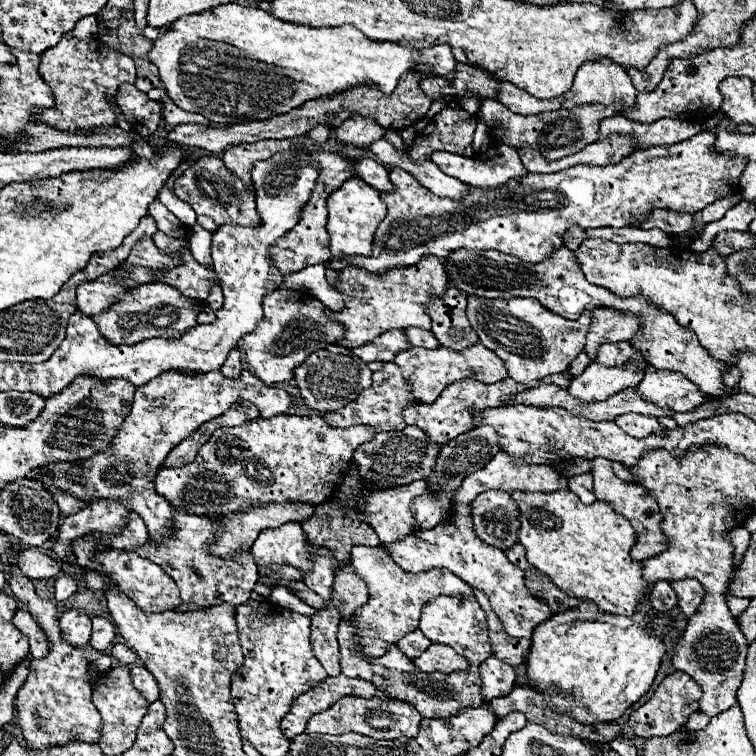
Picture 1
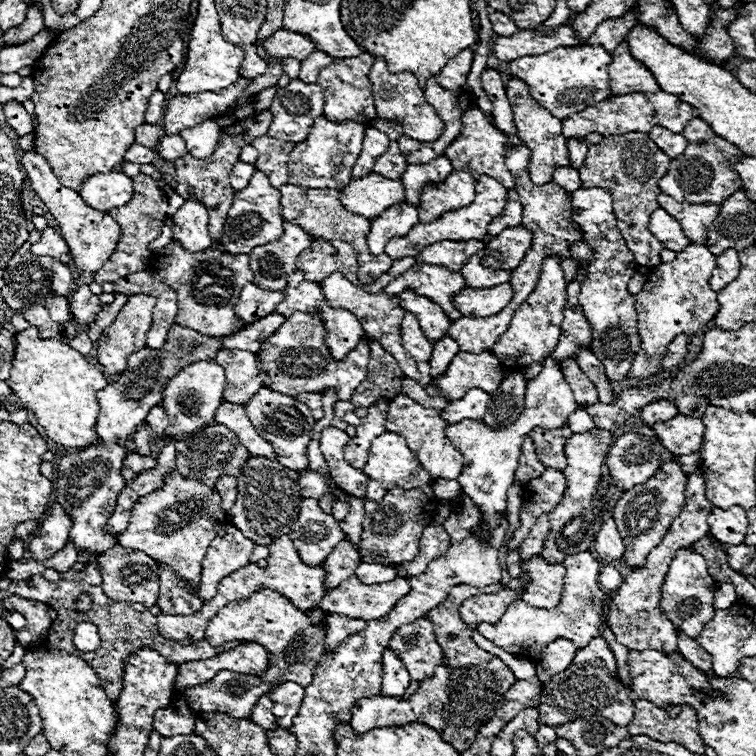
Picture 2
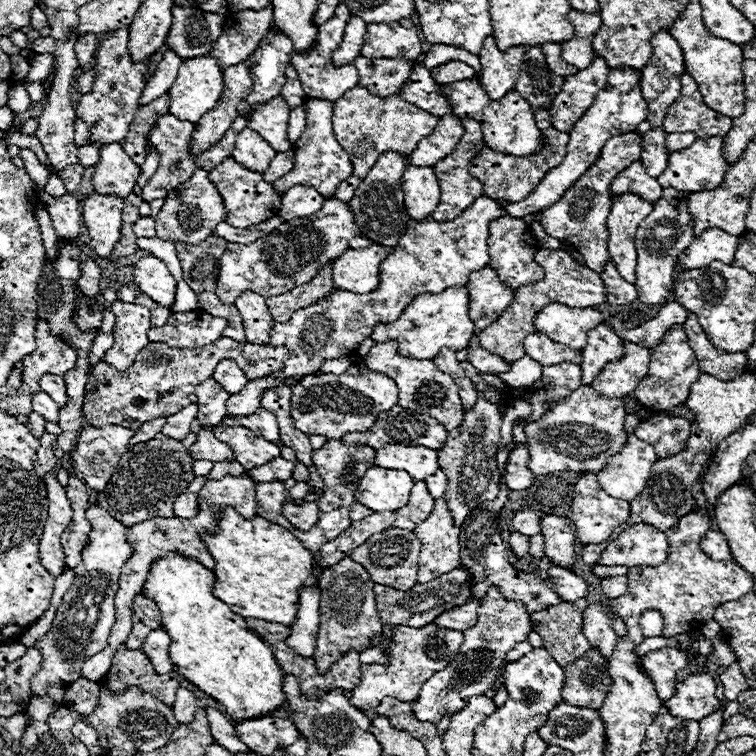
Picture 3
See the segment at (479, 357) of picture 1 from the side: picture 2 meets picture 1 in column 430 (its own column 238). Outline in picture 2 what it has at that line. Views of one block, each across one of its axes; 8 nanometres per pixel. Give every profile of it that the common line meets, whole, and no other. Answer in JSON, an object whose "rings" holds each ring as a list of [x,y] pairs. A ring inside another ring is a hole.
{"rings":[[[220,350],[214,358],[226,370],[226,402],[244,404],[266,382],[266,372],[258,368],[258,356],[246,350]]]}

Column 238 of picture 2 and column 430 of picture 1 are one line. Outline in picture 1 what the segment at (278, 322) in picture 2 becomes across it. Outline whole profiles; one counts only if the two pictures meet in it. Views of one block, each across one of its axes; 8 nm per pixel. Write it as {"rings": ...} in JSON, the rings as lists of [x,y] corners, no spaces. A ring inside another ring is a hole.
{"rings":[[[406,328],[406,334],[408,334],[410,346],[420,346],[420,348],[426,348],[426,350],[440,348],[440,342],[436,340],[436,336],[430,330],[424,330],[424,328]]]}

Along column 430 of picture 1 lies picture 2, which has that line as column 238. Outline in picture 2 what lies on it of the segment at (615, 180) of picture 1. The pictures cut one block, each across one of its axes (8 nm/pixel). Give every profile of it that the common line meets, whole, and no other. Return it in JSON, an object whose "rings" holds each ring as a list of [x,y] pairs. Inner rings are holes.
{"rings":[[[256,170],[250,178],[248,188],[234,196],[234,204],[226,216],[226,228],[222,230],[222,248],[230,254],[250,254],[252,248],[262,246],[266,242],[278,240],[284,234],[284,218],[282,218],[282,204],[280,192],[270,186],[266,174]]]}

